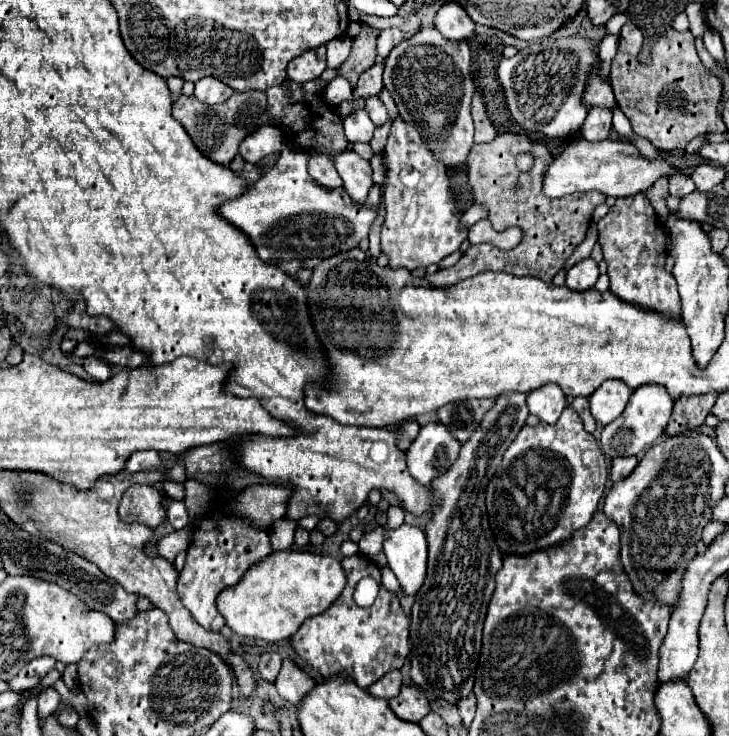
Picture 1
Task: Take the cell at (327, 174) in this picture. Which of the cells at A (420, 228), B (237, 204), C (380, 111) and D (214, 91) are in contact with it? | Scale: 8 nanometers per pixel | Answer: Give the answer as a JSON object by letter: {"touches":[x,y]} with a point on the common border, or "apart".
{"A":"apart","B":{"touches":[315,179]},"C":"apart","D":"apart"}

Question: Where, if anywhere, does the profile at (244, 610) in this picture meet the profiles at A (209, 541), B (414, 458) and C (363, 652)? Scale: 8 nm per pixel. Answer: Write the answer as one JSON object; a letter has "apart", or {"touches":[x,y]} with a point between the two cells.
{"A":{"touches":[235,585]},"B":"apart","C":{"touches":[331,605]}}

